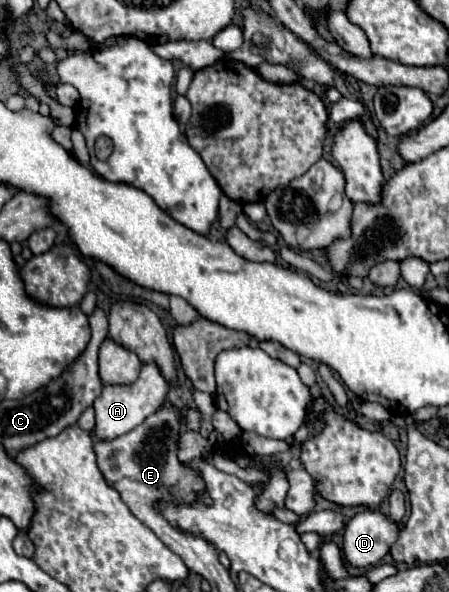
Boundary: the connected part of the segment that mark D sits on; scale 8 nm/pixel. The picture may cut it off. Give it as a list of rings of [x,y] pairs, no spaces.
[[[378,510],[356,514],[344,530],[344,560],[352,568],[370,568],[378,564],[398,536],[398,526],[386,520]]]

